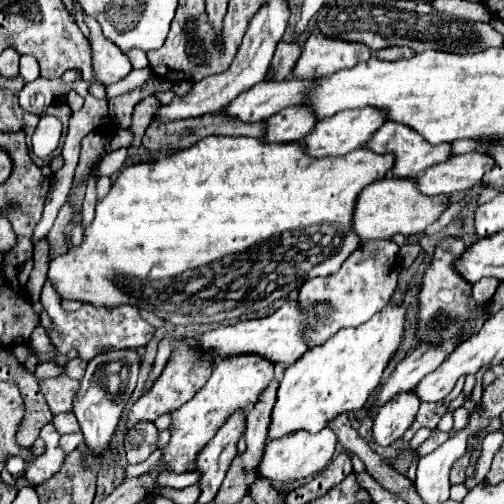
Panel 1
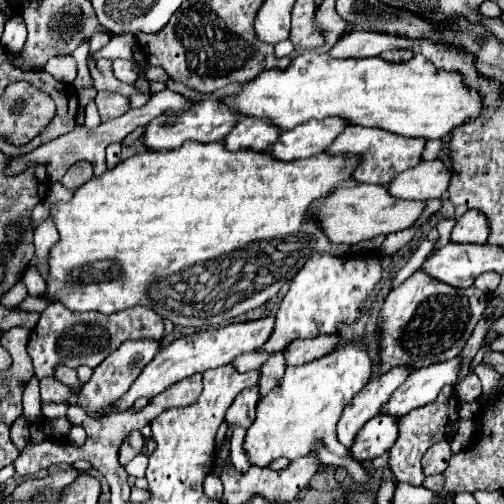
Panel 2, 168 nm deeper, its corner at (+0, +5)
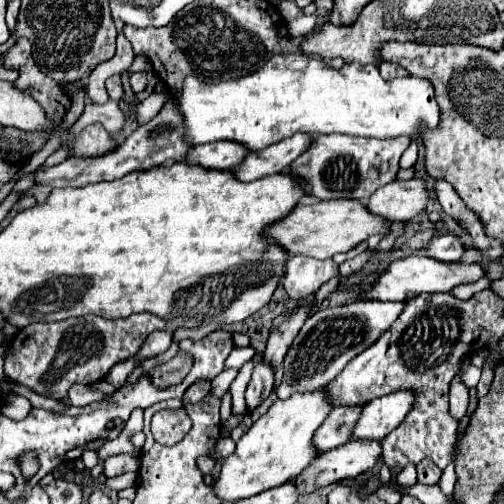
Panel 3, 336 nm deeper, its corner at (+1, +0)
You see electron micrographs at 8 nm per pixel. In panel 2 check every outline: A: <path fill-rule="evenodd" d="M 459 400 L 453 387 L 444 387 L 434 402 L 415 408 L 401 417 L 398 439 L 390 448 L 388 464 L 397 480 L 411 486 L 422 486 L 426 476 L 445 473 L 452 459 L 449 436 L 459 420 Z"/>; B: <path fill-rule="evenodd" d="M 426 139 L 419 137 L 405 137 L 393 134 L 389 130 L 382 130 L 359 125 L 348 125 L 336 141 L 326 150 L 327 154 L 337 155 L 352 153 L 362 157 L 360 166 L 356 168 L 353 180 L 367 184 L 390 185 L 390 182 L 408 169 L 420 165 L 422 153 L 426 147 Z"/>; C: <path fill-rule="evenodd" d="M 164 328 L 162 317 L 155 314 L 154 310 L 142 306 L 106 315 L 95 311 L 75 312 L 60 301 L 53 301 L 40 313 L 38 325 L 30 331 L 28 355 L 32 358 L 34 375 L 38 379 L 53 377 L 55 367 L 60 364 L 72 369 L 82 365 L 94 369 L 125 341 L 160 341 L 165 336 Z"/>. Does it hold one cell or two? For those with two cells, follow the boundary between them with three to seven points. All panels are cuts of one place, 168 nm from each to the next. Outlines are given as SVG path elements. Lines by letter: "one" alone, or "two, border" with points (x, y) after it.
A: two, border (448, 439), (436, 441), (423, 454), (420, 465), (425, 476)
B: one
C: one

